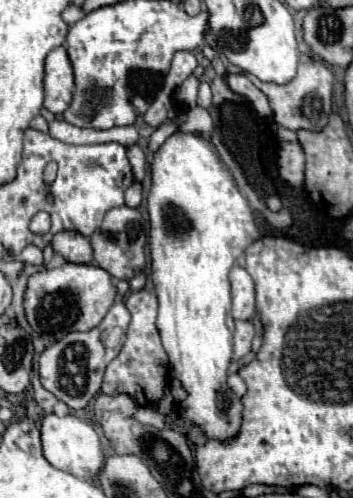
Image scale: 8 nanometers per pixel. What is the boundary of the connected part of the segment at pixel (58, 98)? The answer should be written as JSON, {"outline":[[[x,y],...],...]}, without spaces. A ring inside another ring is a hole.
{"outline":[[[59,46],[47,54],[45,60],[45,108],[55,116],[63,114],[73,100],[75,80],[73,66],[65,46]]]}

